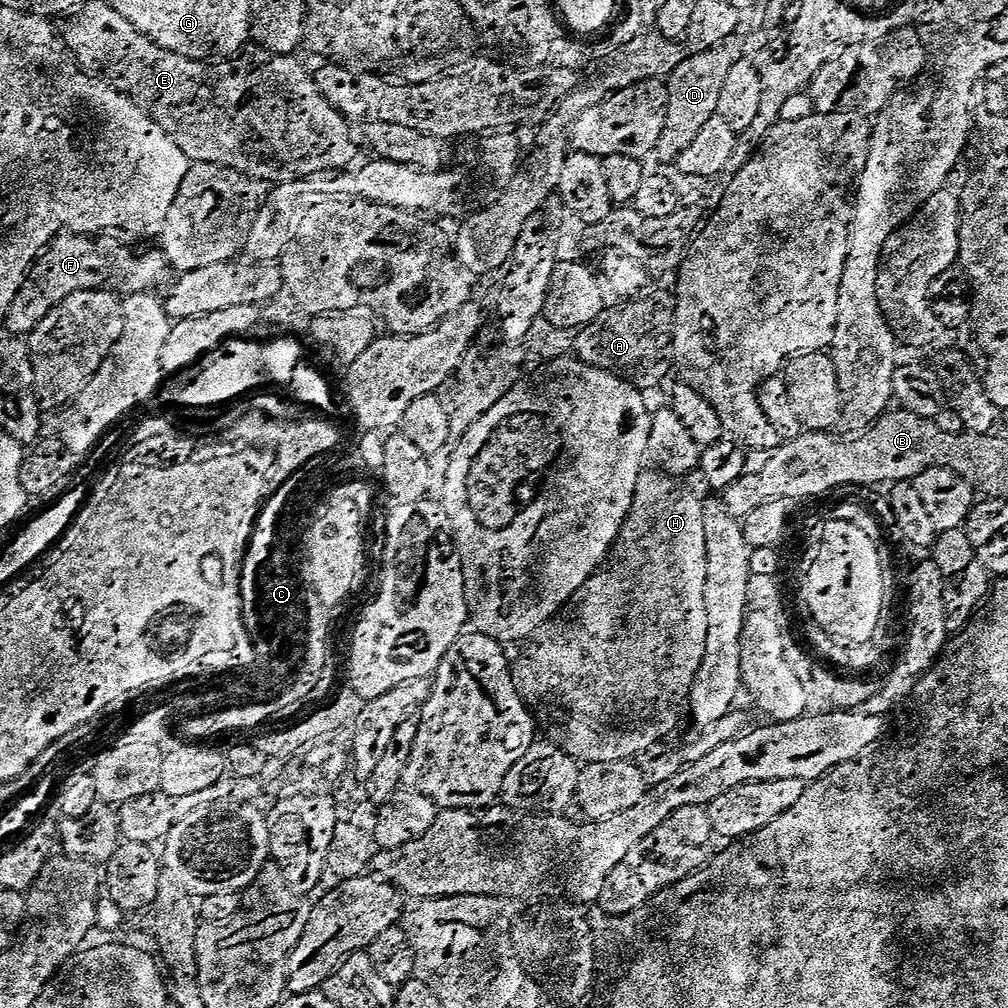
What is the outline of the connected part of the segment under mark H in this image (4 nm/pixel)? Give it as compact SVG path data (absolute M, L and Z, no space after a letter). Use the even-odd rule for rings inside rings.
M659 470L640 473L638 486L634 490L634 502L624 519L624 528L616 539L606 566L594 573L551 620L528 637L521 647L525 648L521 650L520 657L517 660L515 657L512 664L512 677L524 703L535 713L541 725L548 724L547 735L577 762L593 764L632 760L650 750L650 746L654 746L659 740L669 739L675 733L672 731L675 730L680 715L685 715L698 666L702 666L702 654L706 654L706 526L702 526L704 500L680 484L683 483L679 479Z

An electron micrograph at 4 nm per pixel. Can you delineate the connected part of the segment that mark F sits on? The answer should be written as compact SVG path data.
M61 234L44 249L46 253L46 286L48 296L56 296L59 304L70 294L79 292L110 292L113 294L147 293L155 289L154 286L164 276L165 261L161 253L148 252L145 256L139 256L132 248L127 248L116 238L97 238L95 235Z

